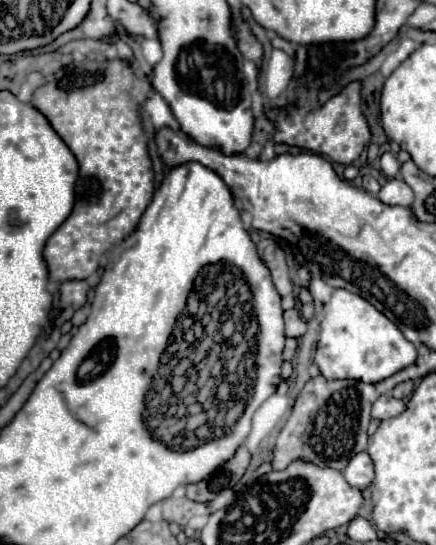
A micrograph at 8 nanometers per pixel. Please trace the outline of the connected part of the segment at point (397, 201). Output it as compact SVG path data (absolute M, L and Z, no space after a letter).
M390 178L382 190L378 192L378 200L388 204L388 206L404 206L404 208L412 208L414 204L414 192L412 188L400 180L400 178Z

